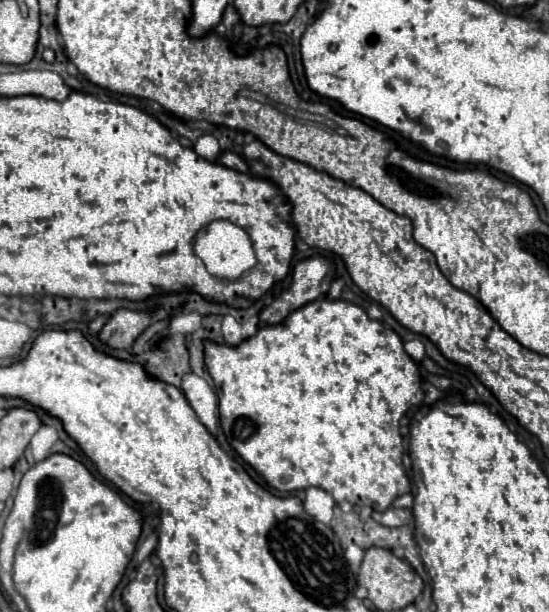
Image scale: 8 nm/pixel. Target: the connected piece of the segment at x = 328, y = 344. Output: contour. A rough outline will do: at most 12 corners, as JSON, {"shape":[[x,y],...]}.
{"shape":[[318,298],[204,340],[228,444],[271,488],[384,512],[422,376]]}

